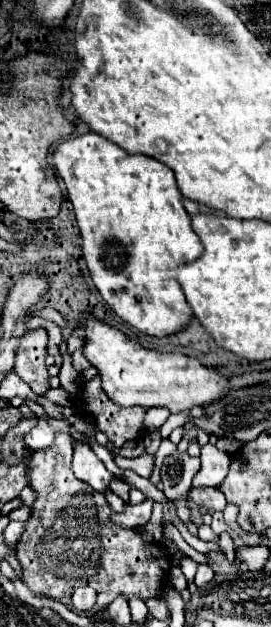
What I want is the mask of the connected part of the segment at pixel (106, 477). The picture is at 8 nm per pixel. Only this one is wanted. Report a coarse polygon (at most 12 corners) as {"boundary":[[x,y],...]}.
{"boundary":[[87,443],[73,453],[73,473],[99,493],[121,481]]}

